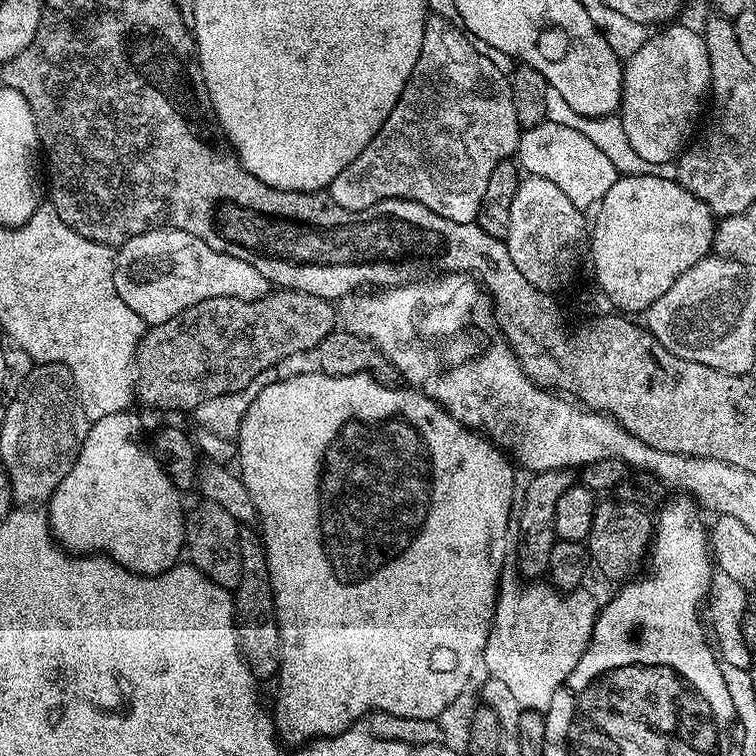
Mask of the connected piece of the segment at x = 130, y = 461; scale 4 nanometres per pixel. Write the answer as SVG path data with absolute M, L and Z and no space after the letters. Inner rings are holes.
M125 410L118 414L106 414L106 418L95 421L89 427L86 434L86 442L74 462L74 466L62 478L62 482L54 490L54 494L46 502L46 513L49 518L49 526L53 539L61 548L73 554L99 554L109 556L114 562L118 562L126 570L137 572L139 576L157 576L166 570L173 568L181 559L185 551L184 546L184 521L186 519L185 505L180 505L181 489L176 488L170 482L170 478L164 472L164 468L156 460L156 455L152 453L151 447L146 446L146 436L140 433L140 420L135 416L135 411Z

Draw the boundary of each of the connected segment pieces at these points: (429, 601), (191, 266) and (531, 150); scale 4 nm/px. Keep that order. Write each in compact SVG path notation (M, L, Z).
M311 370L311 371L312 371L312 372L300 372L300 373L298 373L298 374L297 374L297 376L288 376L288 377L286 377L286 378L285 378L285 380L284 380L284 377L283 377L283 378L277 378L277 380L275 380L275 382L274 382L274 383L272 383L272 384L267 384L267 386L266 386L266 387L264 387L264 388L263 388L263 390L262 390L262 391L260 391L260 393L258 393L258 394L257 394L257 395L256 395L256 397L255 397L255 398L254 398L254 402L253 402L253 403L252 403L252 405L251 405L251 406L250 406L250 410L246 410L246 416L245 416L245 417L244 417L244 418L242 418L242 422L241 422L241 423L240 423L240 434L239 434L239 437L238 437L238 445L239 445L239 444L240 444L240 468L239 468L239 467L238 467L238 475L239 475L239 477L240 477L240 479L241 479L241 480L243 480L243 481L244 481L244 485L245 485L245 486L246 486L246 490L250 490L250 498L251 498L251 499L252 499L252 501L253 501L253 502L254 502L254 506L255 506L255 507L256 507L256 513L257 513L257 514L259 514L259 515L260 515L260 523L259 523L259 525L258 525L258 532L259 532L259 535L260 535L260 536L261 536L261 537L262 537L262 543L263 543L263 546L264 546L264 557L266 557L266 558L267 558L267 560L268 560L268 569L269 569L269 570L270 570L270 582L271 582L271 583L272 583L272 597L273 597L273 598L274 598L274 606L275 606L275 607L276 607L276 629L277 629L277 630L278 630L278 634L279 634L279 635L280 635L280 658L279 658L279 661L278 661L278 681L279 681L279 680L280 680L280 685L278 685L278 686L277 686L277 688L276 688L276 708L275 708L275 707L274 707L274 727L275 727L275 729L276 729L276 731L277 731L277 733L278 733L278 736L279 736L279 739L280 739L280 740L281 740L281 741L283 741L283 743L284 743L284 744L285 744L285 745L288 745L288 746L300 746L300 745L303 745L303 744L304 744L304 743L305 743L305 742L311 742L311 741L313 741L313 740L318 740L318 739L321 739L321 738L323 738L323 737L326 737L326 736L337 736L337 735L338 735L338 734L342 734L342 733L343 733L343 732L345 732L345 731L346 731L346 729L348 729L348 728L351 728L351 727L353 727L353 725L355 725L355 724L356 724L356 723L357 723L357 722L360 722L360 721L363 721L363 720L364 720L364 719L365 719L365 717L367 717L367 715L368 715L368 713L370 713L370 712L385 712L385 713L386 713L386 714L398 714L398 715L399 715L399 716L401 716L401 717L402 717L402 718L426 718L426 719L427 719L427 720L435 720L435 719L437 719L437 718L440 718L440 717L443 717L443 715L442 715L442 714L443 714L443 712L444 712L444 711L446 711L446 710L447 710L447 708L448 708L448 707L450 707L450 706L451 706L451 704L452 704L452 703L454 703L454 702L455 702L455 700L456 700L456 699L458 699L458 698L459 698L459 696L460 696L460 695L462 695L462 694L463 694L463 692L464 692L464 687L466 687L466 686L467 686L467 684L468 684L468 679L470 679L470 678L471 678L471 676L472 676L472 664L476 664L476 665L479 665L479 664L480 664L480 663L481 663L481 660L482 660L482 657L483 657L483 655L484 655L484 647L485 647L485 646L486 646L486 642L487 642L487 641L488 641L488 635L489 635L489 634L490 634L490 630L491 630L491 629L492 629L492 619L493 619L493 618L494 618L494 614L495 614L495 613L496 613L496 612L495 612L495 610L493 610L493 608L492 608L492 607L491 607L491 606L492 606L492 593L493 593L493 589L494 589L494 588L495 588L495 582L496 582L496 574L497 574L497 573L501 573L501 572L502 572L502 571L503 571L503 570L504 570L504 565L505 565L505 563L506 563L506 557L504 557L504 555L506 555L506 554L507 554L507 552L508 552L508 528L509 528L509 532L510 532L510 525L511 525L511 524L512 524L512 523L513 523L513 520L514 520L514 501L515 501L515 500L516 500L516 499L517 499L517 496L518 496L518 484L517 484L517 488L516 488L516 472L517 472L517 469L516 469L516 468L515 468L515 467L514 467L514 464L513 464L513 461L512 461L512 460L511 460L511 459L509 459L509 457L508 457L508 456L507 456L507 455L505 455L505 453L503 453L503 452L501 452L501 451L500 451L500 449L499 449L499 448L497 448L497 447L496 447L496 445L495 445L495 444L493 444L493 443L492 443L492 441L491 441L491 440L489 440L489 439L488 439L488 437L487 437L487 436L482 436L482 435L480 435L480 433L478 433L478 432L474 432L474 431L472 431L472 429L471 429L471 428L468 428L468 427L466 427L466 425L465 425L465 424L459 424L459 422L457 422L457 420L456 420L456 419L455 419L455 418L454 418L454 417L452 417L452 415L451 415L451 414L449 414L449 412L447 412L447 410L446 410L446 409L445 409L445 408L444 408L444 407L442 407L442 406L441 406L441 404L439 404L439 403L438 403L438 402L434 402L434 401L433 401L433 400L431 400L431 398L430 398L430 397L428 397L428 396L427 396L427 395L426 395L426 394L422 394L422 393L421 393L421 392L418 392L418 391L416 391L416 389L415 389L415 388L409 388L409 387L407 387L407 386L397 386L397 387L395 387L395 388L391 388L391 387L390 387L390 386L386 386L386 385L385 385L385 384L383 384L383 383L382 383L382 382L378 382L378 381L377 381L377 380L375 380L375 379L374 379L374 377L373 377L373 376L368 376L368 375L367 375L367 374L365 374L365 373L364 373L364 372L359 372L359 373L358 373L358 374L354 374L354 375L353 375L353 376L327 376L327 375L326 375L326 373L324 373L324 372L321 372L321 371L319 371L319 370Z
M155 228L149 232L138 234L124 244L119 245L118 251L116 252L116 265L114 266L114 286L118 290L118 298L122 298L122 302L126 302L126 306L130 306L130 310L134 310L134 314L138 314L138 318L142 318L145 325L148 326L166 322L170 318L174 318L174 314L178 314L182 310L186 310L206 298L222 298L225 296L226 298L257 300L268 295L270 291L268 280L262 278L262 273L259 270L254 270L254 266L250 266L250 262L242 262L242 258L234 258L230 254L222 254L218 250L206 246L206 242L202 242L202 238L194 238L194 234L190 234L186 230L178 230L177 228Z
M545 120L521 133L516 160L527 175L553 182L581 210L595 207L619 179L614 164L598 146L577 128L562 126L551 120Z

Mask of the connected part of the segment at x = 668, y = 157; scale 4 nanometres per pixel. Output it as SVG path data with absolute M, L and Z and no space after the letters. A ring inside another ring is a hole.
M672 22L667 26L661 27L657 34L649 35L648 41L632 56L627 57L626 63L623 65L624 70L624 85L622 86L622 94L620 95L620 106L618 109L618 118L622 122L622 130L626 132L626 142L630 146L634 146L634 154L638 154L638 158L645 165L648 164L668 164L679 157L684 151L686 145L693 139L694 133L697 131L696 119L700 116L700 107L705 107L706 97L709 95L712 79L710 78L710 56L706 54L706 42L703 35L699 31L696 32L692 28L687 28L681 22Z

